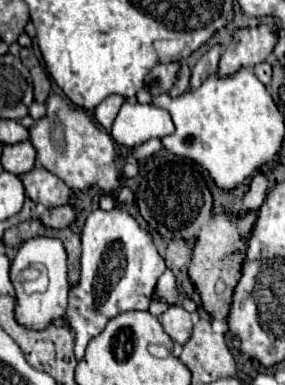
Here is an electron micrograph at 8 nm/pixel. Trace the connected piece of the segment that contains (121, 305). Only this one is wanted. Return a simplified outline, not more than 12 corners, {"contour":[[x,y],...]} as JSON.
{"contour":[[122,209],[82,229],[66,321],[78,361],[116,313],[148,309],[166,271]]}

